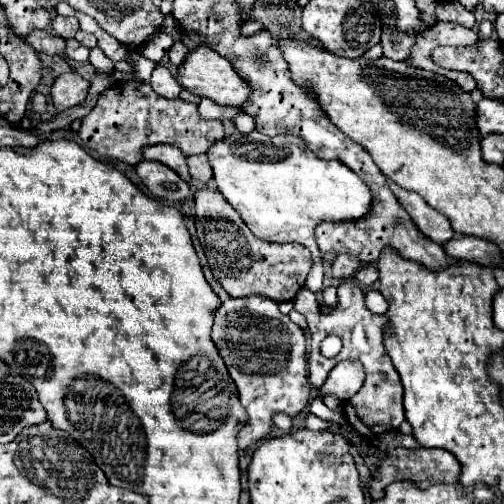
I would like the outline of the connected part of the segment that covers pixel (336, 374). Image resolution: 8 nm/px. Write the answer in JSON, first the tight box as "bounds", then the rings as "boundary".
{"bounds":[320,360,364,402],"boundary":[[[344,360],[332,368],[320,392],[322,396],[332,394],[338,400],[346,402],[362,388],[362,382],[364,382],[364,366],[360,366],[356,360]]]}

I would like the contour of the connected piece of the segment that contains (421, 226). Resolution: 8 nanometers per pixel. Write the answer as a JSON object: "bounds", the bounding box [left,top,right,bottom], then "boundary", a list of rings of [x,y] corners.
{"bounds":[388,180,454,246],"boundary":[[[388,180],[388,184],[390,184],[390,190],[394,192],[394,196],[398,198],[398,202],[412,216],[414,224],[418,226],[418,230],[424,232],[424,236],[428,236],[432,242],[436,242],[440,246],[444,246],[448,240],[454,238],[454,230],[450,226],[450,220],[444,214],[436,212],[418,194],[400,188],[392,180]]]}

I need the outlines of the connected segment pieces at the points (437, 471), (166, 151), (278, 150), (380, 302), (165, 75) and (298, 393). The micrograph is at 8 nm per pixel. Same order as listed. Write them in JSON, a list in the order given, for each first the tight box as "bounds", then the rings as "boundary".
[{"bounds":[368,448,460,500],"boundary":[[[394,448],[386,452],[386,456],[376,466],[376,474],[368,484],[368,492],[372,500],[378,500],[384,496],[384,490],[388,484],[396,480],[408,480],[412,484],[418,484],[418,488],[428,488],[432,484],[456,484],[460,474],[460,462],[448,452],[448,450],[428,450],[428,448]]]},{"bounds":[142,144,190,180],"boundary":[[[168,144],[148,146],[148,148],[144,148],[142,154],[144,154],[144,160],[158,160],[158,162],[166,164],[168,168],[172,168],[182,180],[190,180],[186,156],[176,146],[168,146]]]},{"bounds":[208,130,372,292],"boundary":[[[258,130],[250,134],[232,134],[208,150],[214,180],[224,198],[242,216],[246,226],[266,242],[298,242],[312,252],[312,270],[306,286],[312,292],[322,290],[322,258],[314,240],[314,228],[320,222],[360,220],[370,212],[372,192],[364,180],[338,160],[318,158],[298,136],[264,136]]]},{"bounds":[366,292,388,314],"boundary":[[[366,292],[366,306],[372,314],[386,314],[388,302],[382,298],[380,292]]]},{"bounds":[150,66,182,100],"boundary":[[[158,66],[158,68],[152,72],[150,86],[152,86],[152,90],[154,90],[158,96],[164,96],[164,98],[168,98],[168,100],[178,98],[180,90],[182,90],[182,88],[178,86],[176,78],[170,74],[170,70],[166,70],[164,66]]]},{"bounds":[212,294,312,450],"boundary":[[[254,294],[222,302],[214,314],[212,342],[224,358],[224,364],[236,382],[240,402],[250,416],[248,424],[238,432],[240,450],[248,450],[272,432],[274,414],[284,412],[294,418],[306,410],[312,390],[306,378],[306,336],[278,310],[274,300]]]}]

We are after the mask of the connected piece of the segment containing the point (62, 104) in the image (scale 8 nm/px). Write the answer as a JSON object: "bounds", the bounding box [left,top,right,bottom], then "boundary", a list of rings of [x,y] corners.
{"bounds":[52,72,88,112],"boundary":[[[76,72],[62,74],[52,86],[52,100],[58,112],[64,112],[76,104],[82,104],[88,94],[88,80]]]}

